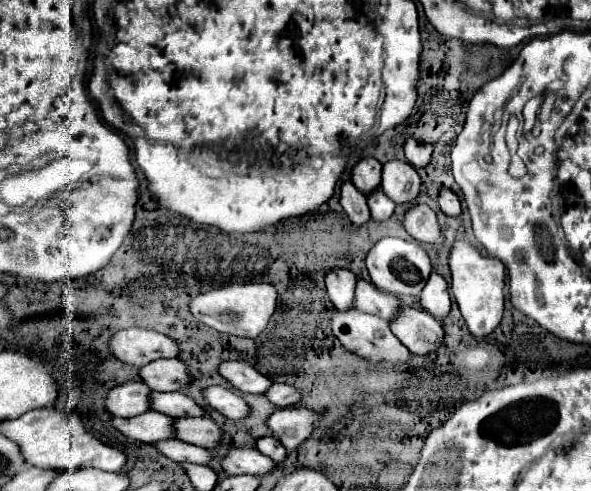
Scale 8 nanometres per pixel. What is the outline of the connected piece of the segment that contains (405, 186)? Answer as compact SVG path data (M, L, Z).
M391 160L383 164L381 188L395 204L415 202L421 192L421 184L423 184L421 176L409 162Z

